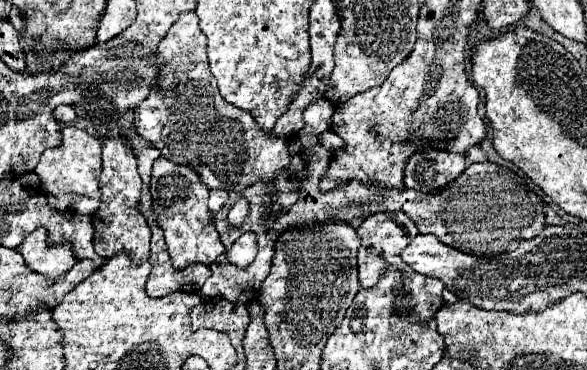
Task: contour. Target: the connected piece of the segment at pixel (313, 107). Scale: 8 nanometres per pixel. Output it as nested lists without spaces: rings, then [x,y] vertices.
[[[320,98],[304,110],[304,120],[306,122],[330,122],[332,114],[334,114],[334,104],[326,98]]]

